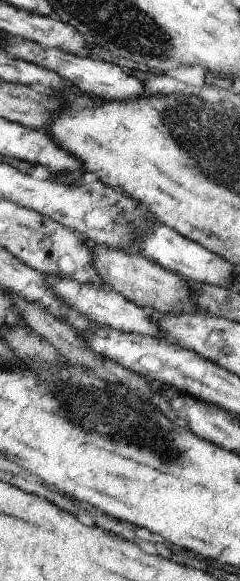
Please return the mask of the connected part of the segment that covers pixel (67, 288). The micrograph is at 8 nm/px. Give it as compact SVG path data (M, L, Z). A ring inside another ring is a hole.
M45 275L45 279L49 279L49 285L61 297L63 303L69 303L71 307L79 309L81 315L87 315L91 321L103 326L108 325L113 329L125 331L125 333L163 338L159 325L157 325L159 315L155 315L154 309L139 307L136 303L125 299L120 293L113 291L110 286L95 287L91 283L77 285L77 281L73 281L73 277L59 277L59 275Z

